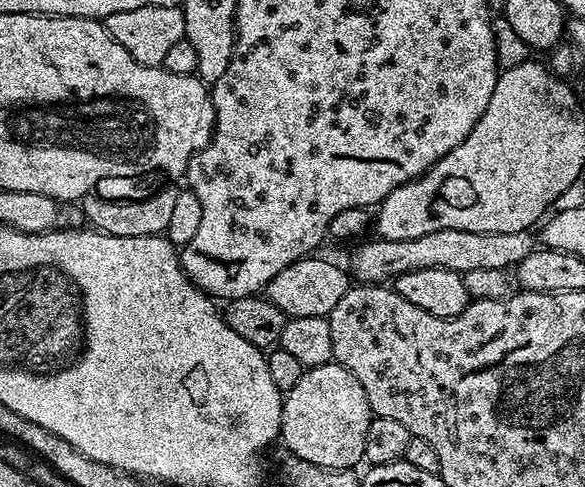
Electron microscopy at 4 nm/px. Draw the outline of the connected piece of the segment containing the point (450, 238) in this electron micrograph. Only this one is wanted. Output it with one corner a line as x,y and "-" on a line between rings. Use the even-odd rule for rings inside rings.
444,228
440,232
428,232
428,236
416,236
416,240
363,241
354,250
348,270
359,283
386,284
404,272
420,268
448,268
463,276
478,274
481,270
506,270
517,267
524,256
536,248
536,238
530,230
520,232
460,232
456,228

